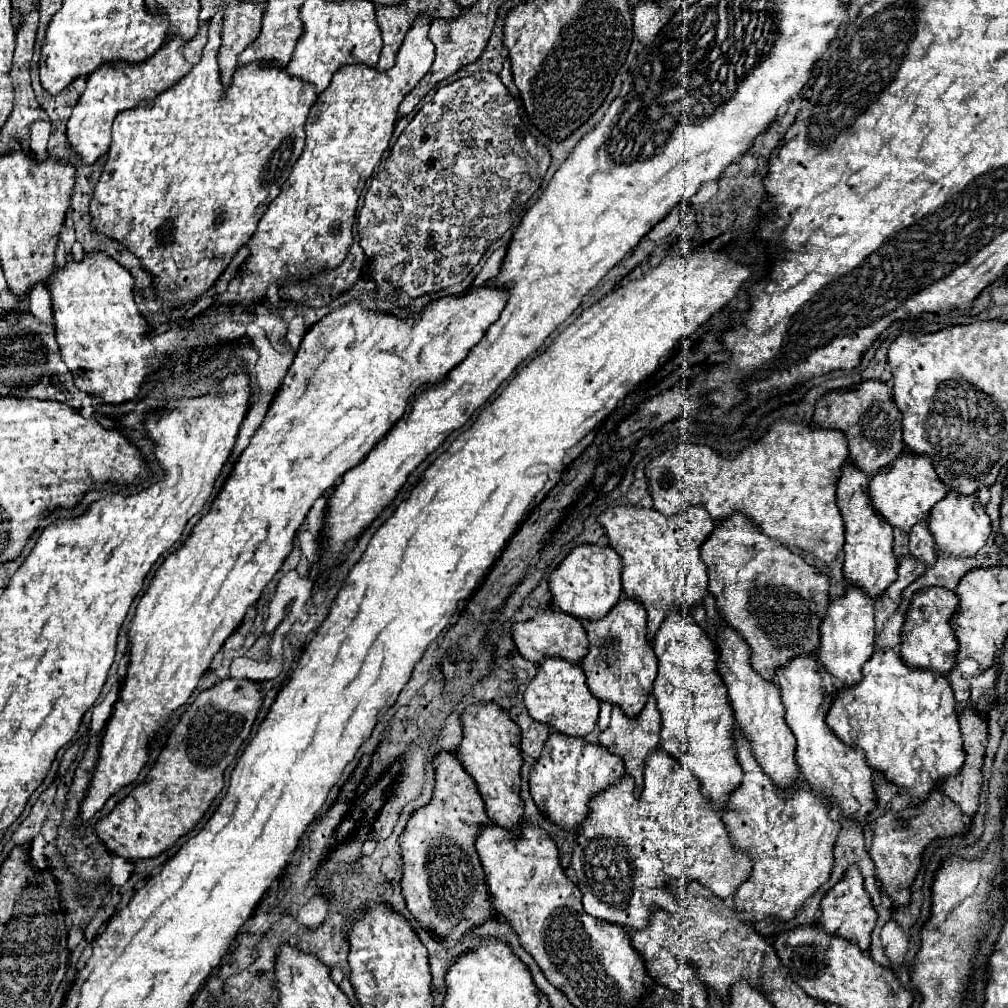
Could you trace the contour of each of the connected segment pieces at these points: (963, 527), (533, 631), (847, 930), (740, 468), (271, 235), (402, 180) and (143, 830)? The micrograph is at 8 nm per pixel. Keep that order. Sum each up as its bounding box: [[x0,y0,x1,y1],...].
[[929,492,991,556],[511,608,587,664],[819,868,877,950],[645,420,847,562],[47,14,435,404],[359,72,551,306],[95,678,261,858]]

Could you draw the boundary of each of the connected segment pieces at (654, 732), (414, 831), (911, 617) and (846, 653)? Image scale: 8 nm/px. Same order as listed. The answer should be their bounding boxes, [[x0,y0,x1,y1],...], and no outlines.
[[599,696,661,794],[399,752,493,946],[901,588,959,674],[817,586,875,688]]

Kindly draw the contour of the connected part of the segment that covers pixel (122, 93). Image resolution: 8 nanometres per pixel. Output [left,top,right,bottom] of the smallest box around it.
[67,22,207,164]

